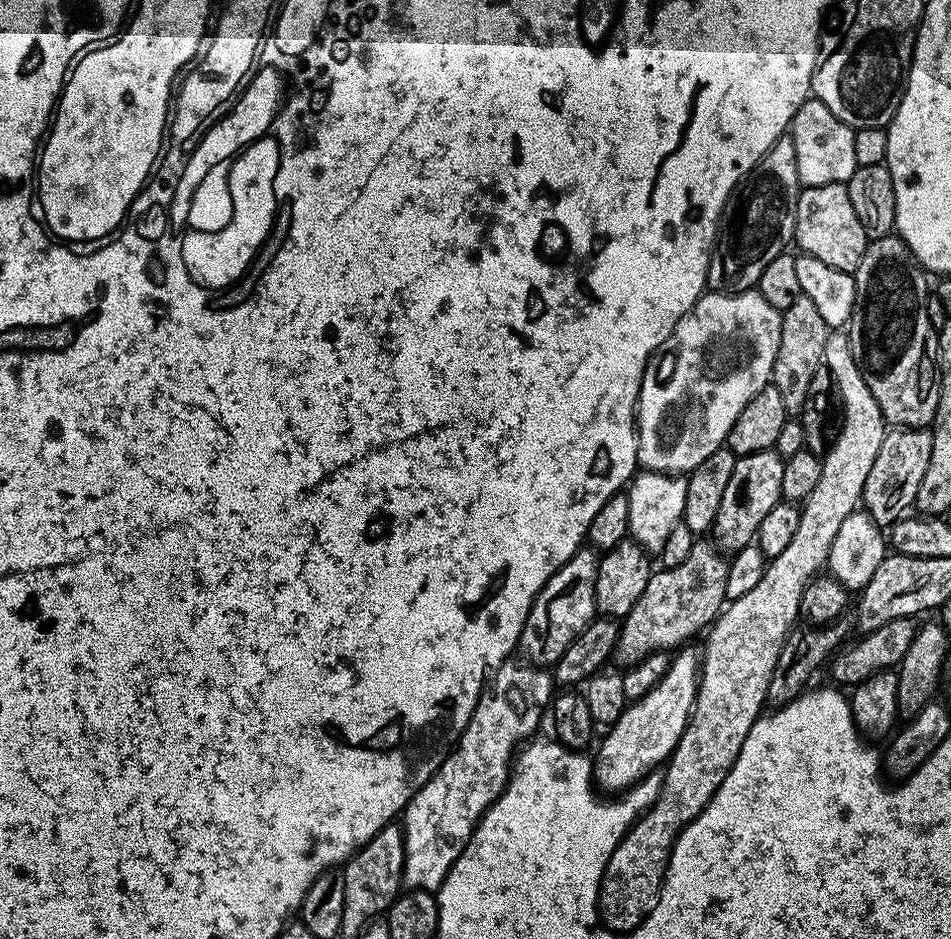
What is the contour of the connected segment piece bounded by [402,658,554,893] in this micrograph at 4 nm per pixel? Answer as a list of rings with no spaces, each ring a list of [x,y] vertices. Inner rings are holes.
[[[509,658],[491,673],[484,691],[480,694],[480,701],[476,703],[474,714],[457,740],[456,747],[440,763],[440,769],[412,795],[412,801],[405,806],[402,813],[406,846],[404,884],[409,889],[435,893],[442,886],[446,874],[470,842],[486,810],[504,792],[508,777],[512,775],[518,745],[537,735],[536,727],[543,716],[545,719],[546,709],[553,695],[554,681],[547,667],[527,663],[520,658]]]

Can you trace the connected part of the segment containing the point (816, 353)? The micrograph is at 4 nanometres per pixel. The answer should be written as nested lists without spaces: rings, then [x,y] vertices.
[[[803,295],[782,313],[782,338],[774,358],[770,382],[778,394],[782,394],[782,403],[786,405],[789,414],[803,413],[806,394],[810,390],[810,378],[814,378],[814,370],[821,368],[824,362],[829,331],[828,324],[822,322],[822,314],[818,314],[814,302]]]

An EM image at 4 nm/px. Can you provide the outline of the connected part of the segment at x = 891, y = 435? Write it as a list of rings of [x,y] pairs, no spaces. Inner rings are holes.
[[[896,426],[885,431],[882,446],[878,446],[878,458],[874,458],[870,474],[866,474],[862,497],[863,511],[875,524],[891,526],[915,505],[918,488],[929,465],[931,442],[931,431],[922,428]]]

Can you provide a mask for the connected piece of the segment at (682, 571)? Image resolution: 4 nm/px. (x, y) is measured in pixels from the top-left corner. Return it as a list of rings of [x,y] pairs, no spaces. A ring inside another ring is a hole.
[[[700,538],[682,566],[653,571],[650,582],[646,582],[646,590],[642,590],[642,598],[638,598],[634,610],[623,617],[612,660],[627,670],[650,652],[676,650],[687,645],[691,636],[700,631],[701,635],[726,607],[729,563],[729,557],[711,539]]]

